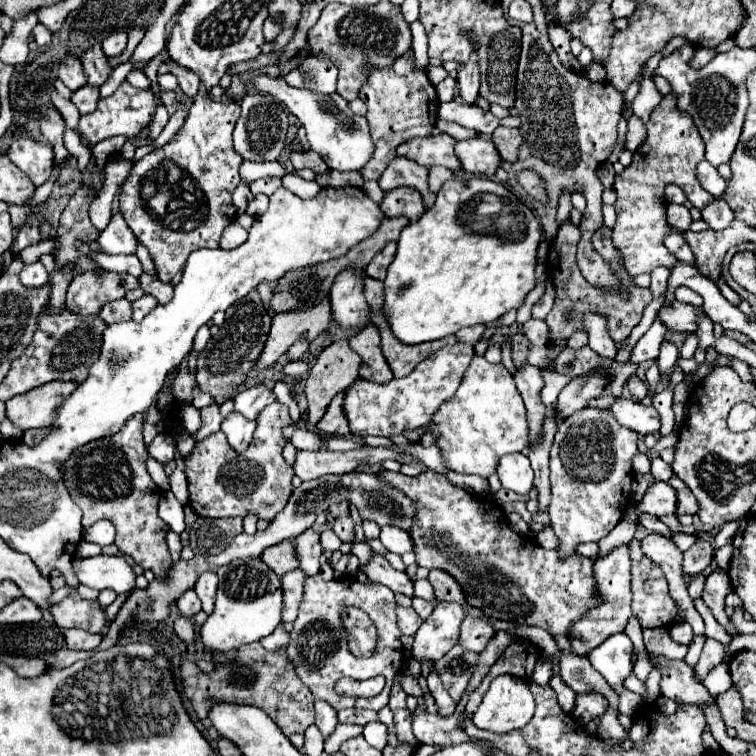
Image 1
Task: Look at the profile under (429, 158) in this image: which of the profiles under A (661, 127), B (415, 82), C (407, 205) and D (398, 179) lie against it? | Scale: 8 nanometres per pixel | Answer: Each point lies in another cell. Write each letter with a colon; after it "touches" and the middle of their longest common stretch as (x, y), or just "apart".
A: apart
B: touches (412, 138)
C: apart
D: touches (414, 161)

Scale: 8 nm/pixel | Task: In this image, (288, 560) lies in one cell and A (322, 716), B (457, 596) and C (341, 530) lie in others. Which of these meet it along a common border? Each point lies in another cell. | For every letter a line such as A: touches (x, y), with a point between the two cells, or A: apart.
A: apart
B: apart
C: apart

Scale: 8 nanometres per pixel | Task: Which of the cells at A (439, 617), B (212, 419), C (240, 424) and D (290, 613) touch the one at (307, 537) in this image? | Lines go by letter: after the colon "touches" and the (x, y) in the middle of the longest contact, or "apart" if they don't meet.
A: apart
B: apart
C: apart
D: touches (302, 571)

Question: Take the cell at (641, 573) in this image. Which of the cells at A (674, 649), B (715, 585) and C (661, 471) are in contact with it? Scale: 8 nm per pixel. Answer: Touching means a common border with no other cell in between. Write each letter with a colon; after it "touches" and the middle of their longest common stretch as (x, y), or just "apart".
A: touches (653, 627)
B: apart
C: apart

